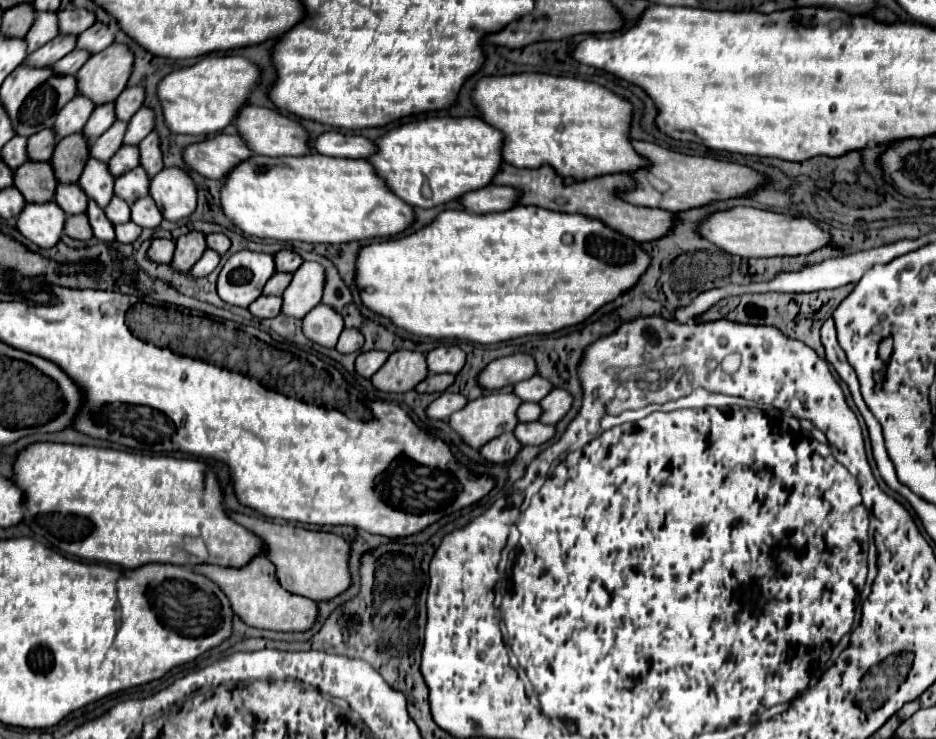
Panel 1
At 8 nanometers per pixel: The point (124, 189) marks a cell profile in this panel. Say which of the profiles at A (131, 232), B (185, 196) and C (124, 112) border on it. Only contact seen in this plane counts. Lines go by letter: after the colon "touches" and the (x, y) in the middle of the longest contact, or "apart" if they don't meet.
A: apart
B: touches (148, 186)
C: apart

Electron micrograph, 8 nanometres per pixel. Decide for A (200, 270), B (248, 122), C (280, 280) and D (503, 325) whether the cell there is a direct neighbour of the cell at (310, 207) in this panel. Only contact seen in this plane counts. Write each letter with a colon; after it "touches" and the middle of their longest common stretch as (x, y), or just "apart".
A: apart
B: touches (281, 156)
C: apart
D: touches (394, 236)

